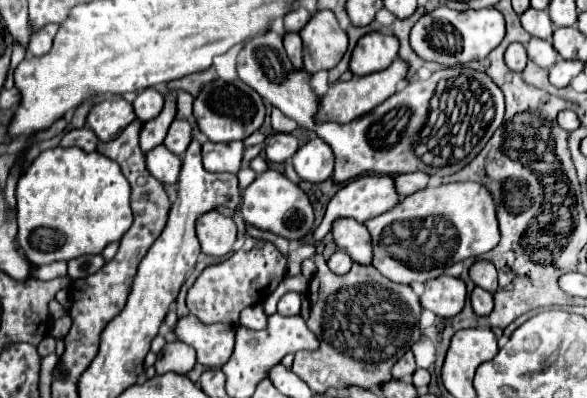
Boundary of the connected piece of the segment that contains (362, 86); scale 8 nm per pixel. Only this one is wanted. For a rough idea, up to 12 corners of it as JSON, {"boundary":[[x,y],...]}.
{"boundary":[[386,70],[336,82],[320,98],[318,120],[346,124],[388,100],[408,74]]}

